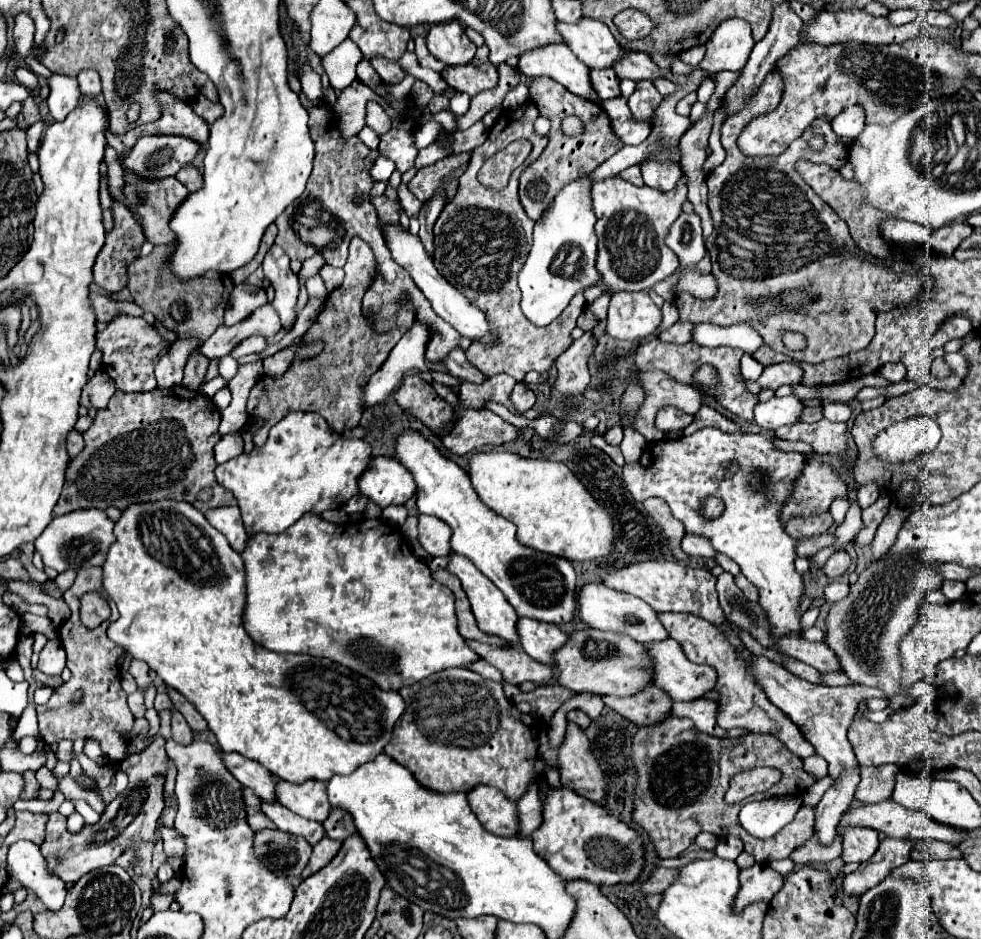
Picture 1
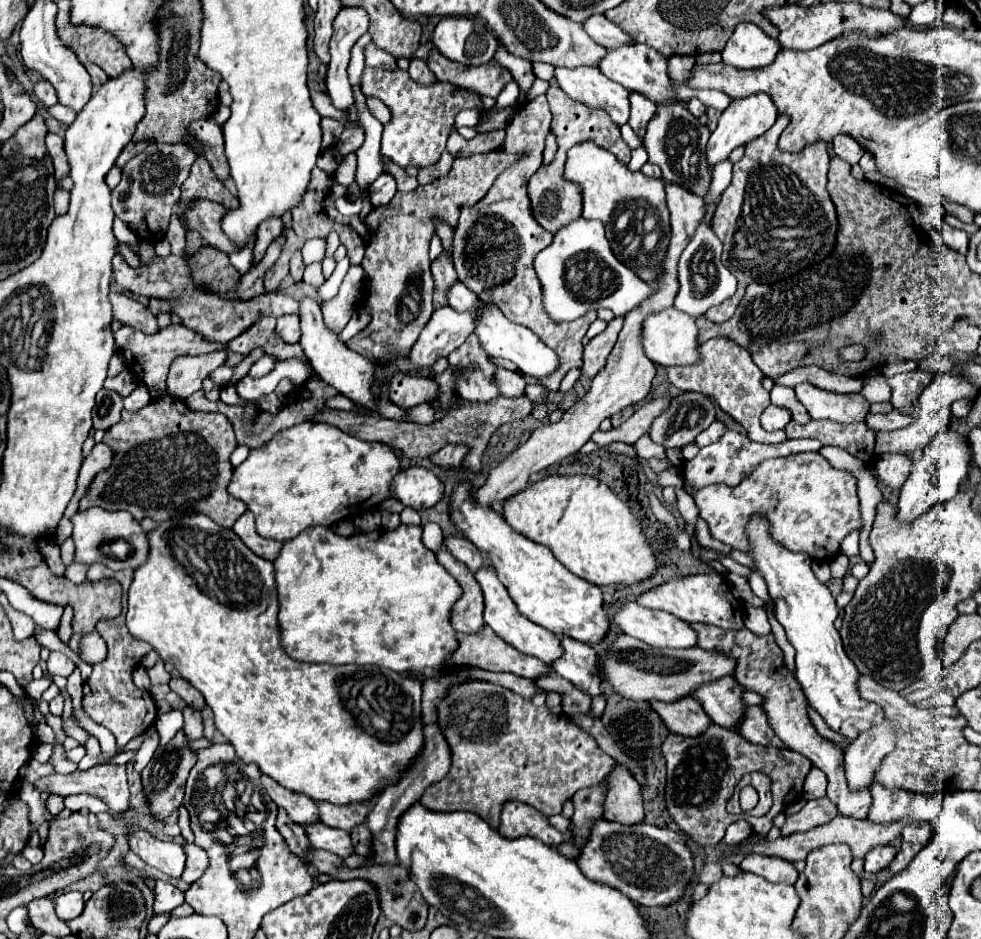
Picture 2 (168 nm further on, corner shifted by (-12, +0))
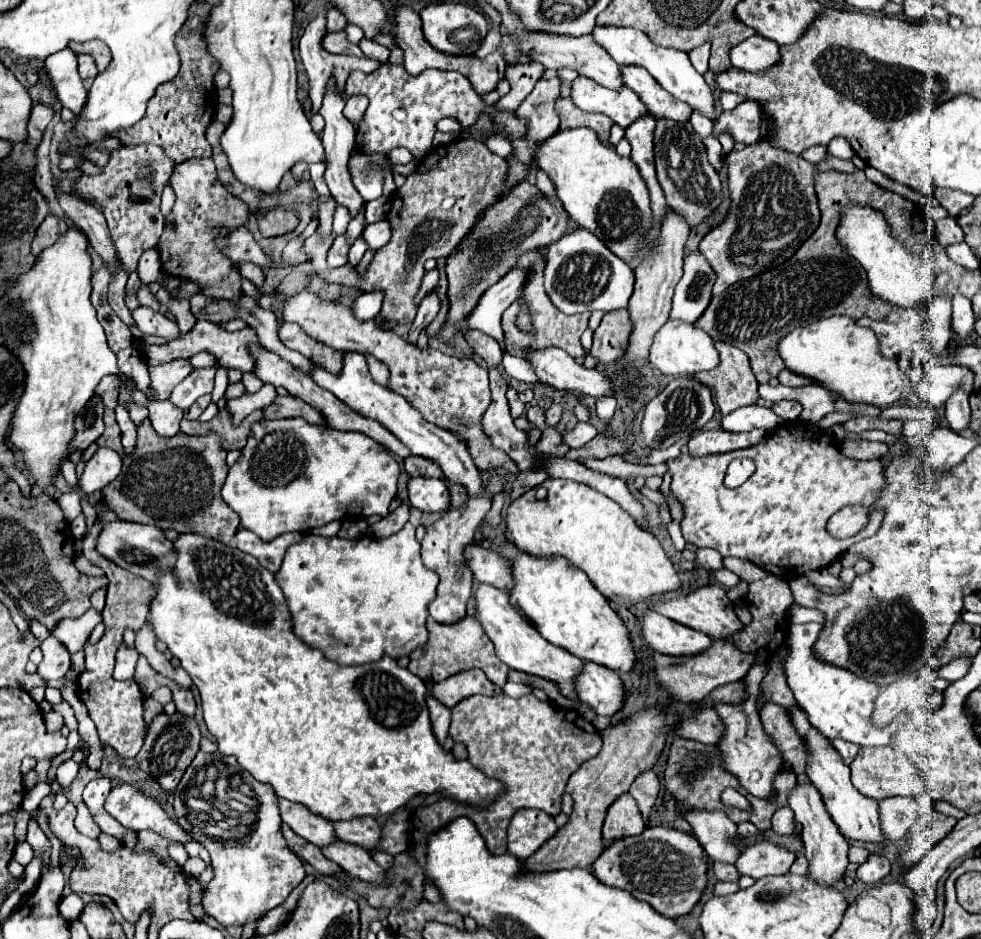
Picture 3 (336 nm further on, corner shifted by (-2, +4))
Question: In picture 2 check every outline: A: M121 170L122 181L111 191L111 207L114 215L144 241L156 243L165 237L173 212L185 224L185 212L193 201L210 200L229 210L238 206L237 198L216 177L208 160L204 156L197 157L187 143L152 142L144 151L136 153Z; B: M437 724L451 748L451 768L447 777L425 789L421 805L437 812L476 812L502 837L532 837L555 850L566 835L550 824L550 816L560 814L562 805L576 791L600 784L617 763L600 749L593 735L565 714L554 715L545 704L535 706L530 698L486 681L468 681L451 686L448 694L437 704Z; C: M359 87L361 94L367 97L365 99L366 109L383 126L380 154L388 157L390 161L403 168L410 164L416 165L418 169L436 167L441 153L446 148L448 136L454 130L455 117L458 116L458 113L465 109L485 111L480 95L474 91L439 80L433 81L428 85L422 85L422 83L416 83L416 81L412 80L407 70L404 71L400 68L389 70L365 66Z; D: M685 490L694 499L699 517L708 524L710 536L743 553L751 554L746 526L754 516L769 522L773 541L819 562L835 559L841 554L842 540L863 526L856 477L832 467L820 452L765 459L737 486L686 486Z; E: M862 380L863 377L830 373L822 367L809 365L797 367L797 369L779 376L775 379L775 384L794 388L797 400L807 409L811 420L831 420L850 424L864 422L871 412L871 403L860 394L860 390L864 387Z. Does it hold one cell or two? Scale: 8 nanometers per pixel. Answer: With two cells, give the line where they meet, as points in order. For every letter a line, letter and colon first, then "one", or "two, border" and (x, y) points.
A: two, border (197, 157), (191, 164), (189, 173), (180, 186), (180, 196), (175, 208), (176, 211)
B: two, border (548, 818), (536, 807), (529, 804), (519, 800), (508, 801), (500, 812), (499, 830)
C: two, border (367, 97), (379, 98), (389, 108), (390, 118), (382, 125)
D: one
E: two, border (794, 388), (798, 384), (805, 382), (813, 384), (820, 389), (836, 393), (859, 392)

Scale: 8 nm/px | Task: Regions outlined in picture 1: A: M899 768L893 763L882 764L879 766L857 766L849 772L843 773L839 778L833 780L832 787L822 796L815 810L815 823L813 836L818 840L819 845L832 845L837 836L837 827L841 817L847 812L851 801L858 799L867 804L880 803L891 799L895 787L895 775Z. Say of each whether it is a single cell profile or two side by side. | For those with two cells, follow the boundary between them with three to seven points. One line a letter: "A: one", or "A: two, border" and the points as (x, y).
A: two, border (859, 766), (860, 778), (855, 787), (855, 798)

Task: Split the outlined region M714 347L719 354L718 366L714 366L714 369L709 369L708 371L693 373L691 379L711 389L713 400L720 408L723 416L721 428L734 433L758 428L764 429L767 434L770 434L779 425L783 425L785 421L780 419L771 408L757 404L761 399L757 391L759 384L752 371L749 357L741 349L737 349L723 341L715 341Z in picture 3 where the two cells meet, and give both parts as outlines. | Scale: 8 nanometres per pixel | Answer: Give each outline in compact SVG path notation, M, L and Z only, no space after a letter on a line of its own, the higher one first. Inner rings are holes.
M715 341L714 347L719 354L718 366L714 366L714 369L708 371L693 373L691 379L711 389L713 400L720 408L722 416L733 413L738 408L757 404L761 399L757 391L759 384L752 371L749 357L741 349L723 341Z
M760 404L738 408L733 413L723 416L721 420L721 428L734 433L758 428L764 429L764 431L767 431L767 434L770 434L779 425L785 423L771 408L763 407Z

